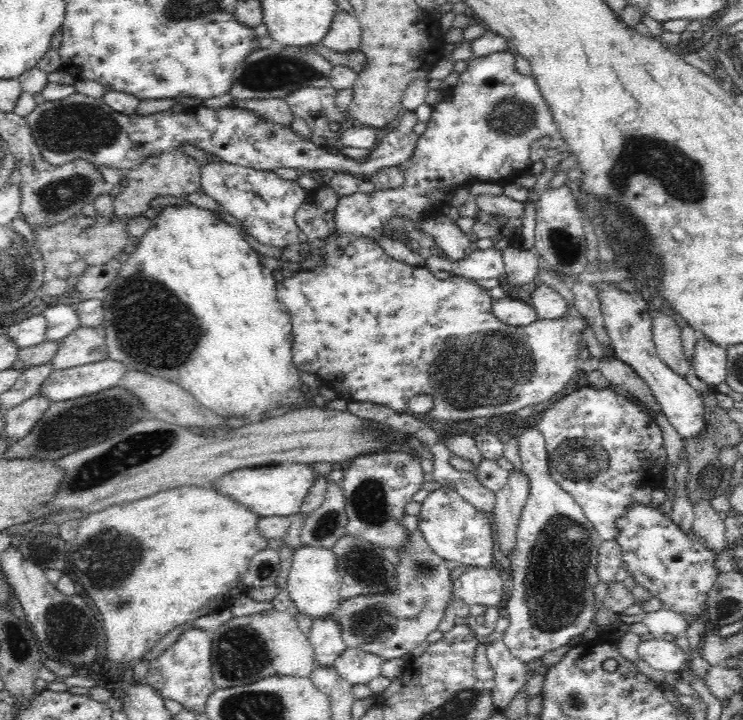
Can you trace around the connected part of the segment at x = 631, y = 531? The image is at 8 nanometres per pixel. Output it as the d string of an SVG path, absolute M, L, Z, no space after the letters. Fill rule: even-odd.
M651 504L630 505L615 522L619 530L615 541L621 546L623 568L642 586L661 600L662 609L678 614L700 616L706 610L708 592L719 575L714 567L716 553L695 532L686 533L660 509Z

